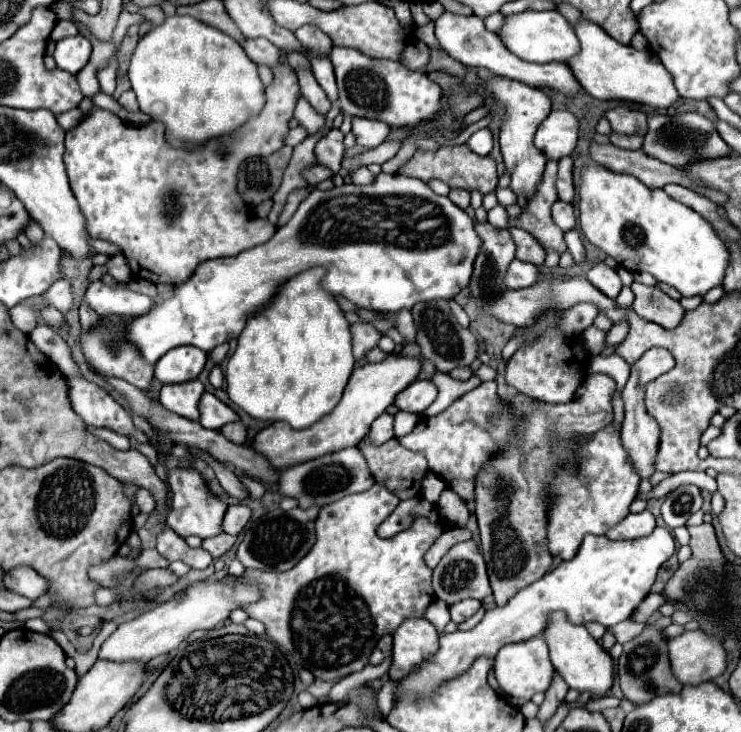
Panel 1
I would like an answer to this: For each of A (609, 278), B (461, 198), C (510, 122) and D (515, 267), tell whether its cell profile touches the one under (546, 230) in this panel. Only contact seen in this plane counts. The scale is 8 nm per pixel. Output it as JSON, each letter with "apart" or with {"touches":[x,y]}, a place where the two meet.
{"A":"apart","B":"apart","C":{"touches":[539,181]},"D":"apart"}

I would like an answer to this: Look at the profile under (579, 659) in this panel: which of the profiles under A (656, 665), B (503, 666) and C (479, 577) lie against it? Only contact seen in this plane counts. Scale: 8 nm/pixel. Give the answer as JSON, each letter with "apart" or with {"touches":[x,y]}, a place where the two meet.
{"A":{"touches":[615,669]},"B":{"touches":[548,652]},"C":"apart"}

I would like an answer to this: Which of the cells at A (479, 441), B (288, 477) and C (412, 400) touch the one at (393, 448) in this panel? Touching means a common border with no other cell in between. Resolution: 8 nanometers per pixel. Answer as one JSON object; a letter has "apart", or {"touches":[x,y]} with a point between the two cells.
{"A":{"touches":[415,452]},"B":{"touches":[366,463]},"C":"apart"}

